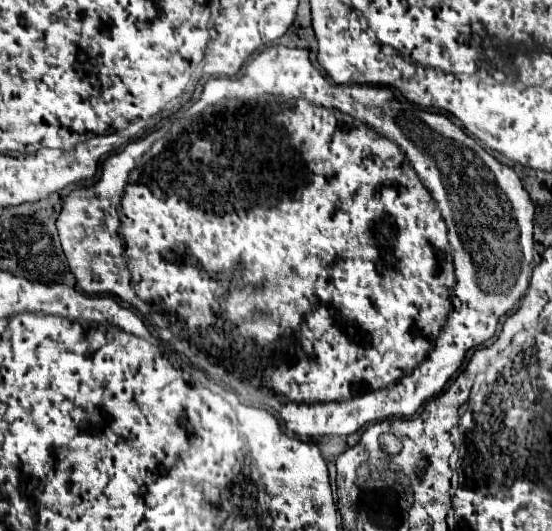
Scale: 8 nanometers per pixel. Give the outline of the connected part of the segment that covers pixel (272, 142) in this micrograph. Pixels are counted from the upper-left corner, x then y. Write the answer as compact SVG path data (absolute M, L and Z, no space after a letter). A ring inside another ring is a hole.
M272 45L272 47L266 47L266 49L262 49L260 53L254 55L254 59L246 65L246 71L244 71L242 77L209 79L204 85L199 99L202 105L200 108L202 110L206 108L204 111L172 123L172 127L166 131L166 135L163 129L159 129L150 133L150 135L146 135L145 138L132 141L124 151L110 155L102 163L102 175L94 185L78 187L64 199L62 211L60 211L58 221L56 221L62 251L68 259L68 265L70 265L74 277L76 277L76 283L82 287L82 291L86 291L90 295L96 295L96 293L116 295L124 303L136 307L144 317L152 315L150 327L158 333L160 339L170 343L178 353L186 355L188 361L194 367L206 371L210 379L222 381L222 385L230 387L238 395L250 397L250 389L252 391L254 389L256 391L258 389L272 391L274 396L270 396L269 406L276 409L285 432L301 440L322 436L350 435L350 433L354 433L354 431L358 431L364 425L374 423L374 421L382 421L382 419L388 419L388 417L410 417L418 411L418 407L424 401L438 395L442 391L442 387L448 383L448 379L460 369L466 353L472 347L484 343L486 339L490 339L496 333L498 319L504 313L508 313L518 303L518 299L524 297L526 289L530 287L530 277L532 277L532 267L530 267L532 265L532 219L534 219L534 205L532 205L526 189L522 187L522 181L516 175L516 171L512 167L500 163L488 151L484 151L478 145L476 139L472 139L468 133L464 133L444 113L432 113L432 111L426 111L426 109L418 109L414 103L398 101L396 95L386 87L334 85L312 65L308 55L310 55L308 49ZM268 95L302 97L302 99L280 99L280 97L268 97ZM460 167L470 171L470 173L464 173L462 177L476 175L474 171L490 173L490 175L486 175L486 179L488 181L492 179L494 187L498 187L502 191L502 195L510 201L512 223L508 223L508 247L506 247L506 251L504 251L504 247L476 247L476 245L480 245L478 241L472 241L472 247L466 247L468 243L462 241L460 231L456 227L458 213L454 215L454 211L452 211L454 205L450 201L450 183L448 183L448 177L456 177L456 179L460 177ZM450 245L452 245L454 257L456 257L456 279L454 279L452 255L450 255L450 249L448 249ZM124 255L126 255L126 263L128 263L130 273L126 271L126 267L122 267ZM148 305L154 307L152 313L150 313Z

